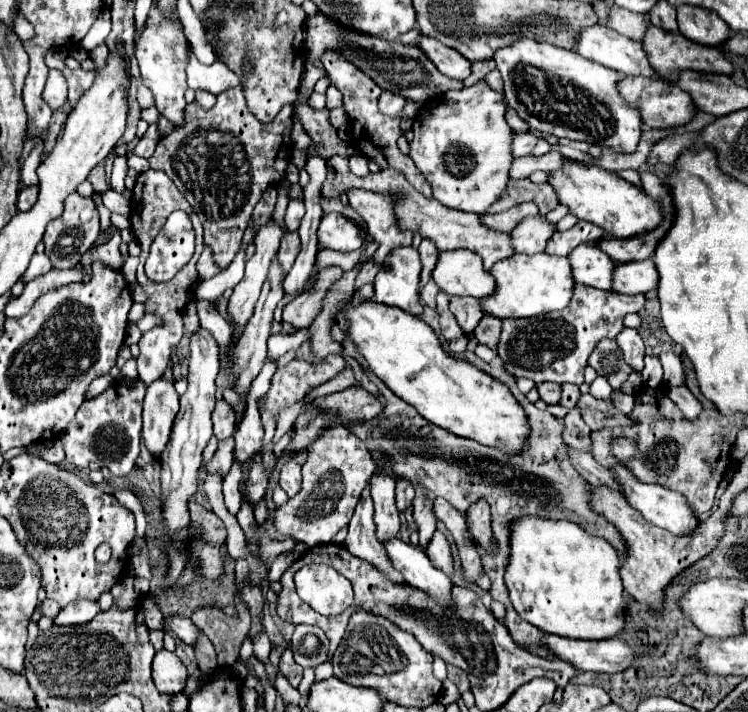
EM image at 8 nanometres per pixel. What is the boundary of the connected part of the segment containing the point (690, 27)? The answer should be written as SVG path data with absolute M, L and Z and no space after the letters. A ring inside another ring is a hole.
M682 4L678 8L678 28L686 38L706 46L718 46L730 36L726 22L718 20L712 10L690 4Z

